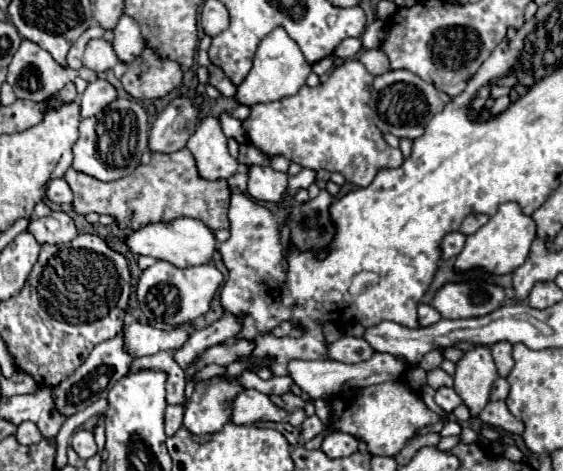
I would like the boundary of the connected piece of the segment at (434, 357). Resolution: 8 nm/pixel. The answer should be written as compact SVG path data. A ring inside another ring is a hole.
M430 351L430 353L426 353L424 359L420 361L420 367L426 369L426 371L430 371L430 369L436 369L436 367L440 365L440 361L442 361L442 353L438 353L438 351Z

